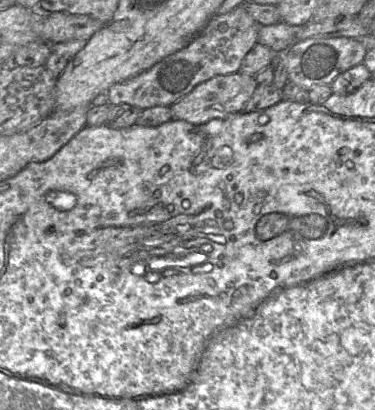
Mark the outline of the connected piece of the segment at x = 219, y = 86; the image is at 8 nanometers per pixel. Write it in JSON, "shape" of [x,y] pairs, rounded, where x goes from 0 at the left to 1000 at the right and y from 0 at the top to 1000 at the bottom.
{"shape":[[[643,176],[573,185],[528,205],[512,222],[453,259],[459,293],[485,293],[509,302],[547,302],[565,293],[648,273],[653,254],[669,239],[685,210],[680,185]]]}

